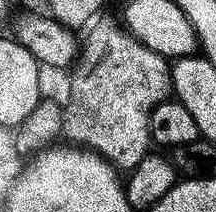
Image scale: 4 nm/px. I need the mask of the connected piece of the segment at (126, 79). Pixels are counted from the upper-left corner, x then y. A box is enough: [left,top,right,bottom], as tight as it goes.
[59,17,173,171]

